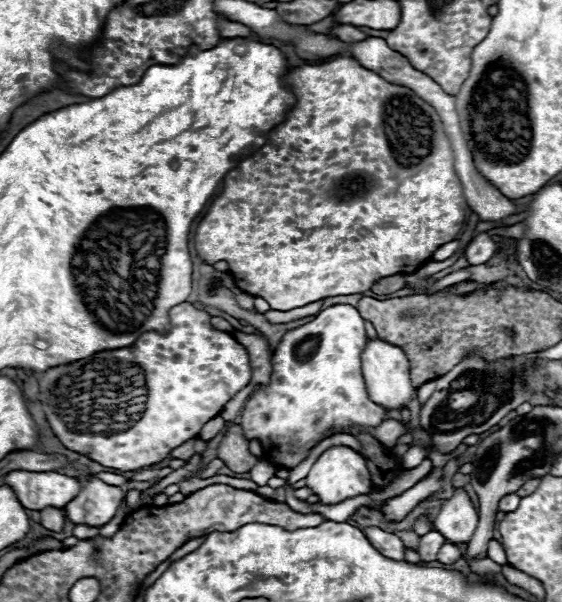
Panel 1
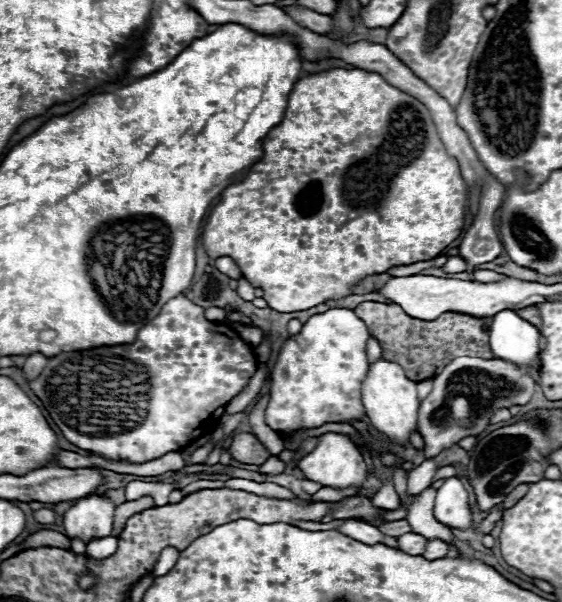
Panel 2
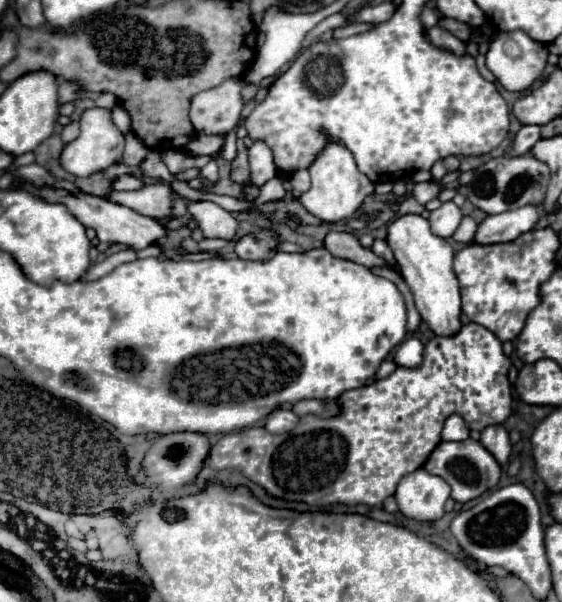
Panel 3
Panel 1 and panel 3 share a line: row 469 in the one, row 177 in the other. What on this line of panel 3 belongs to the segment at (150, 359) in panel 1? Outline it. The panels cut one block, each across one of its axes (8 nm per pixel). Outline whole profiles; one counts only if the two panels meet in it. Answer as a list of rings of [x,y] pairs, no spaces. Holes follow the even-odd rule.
[[[122,174],[112,182],[112,190],[140,190],[144,188],[144,180],[138,174]]]

